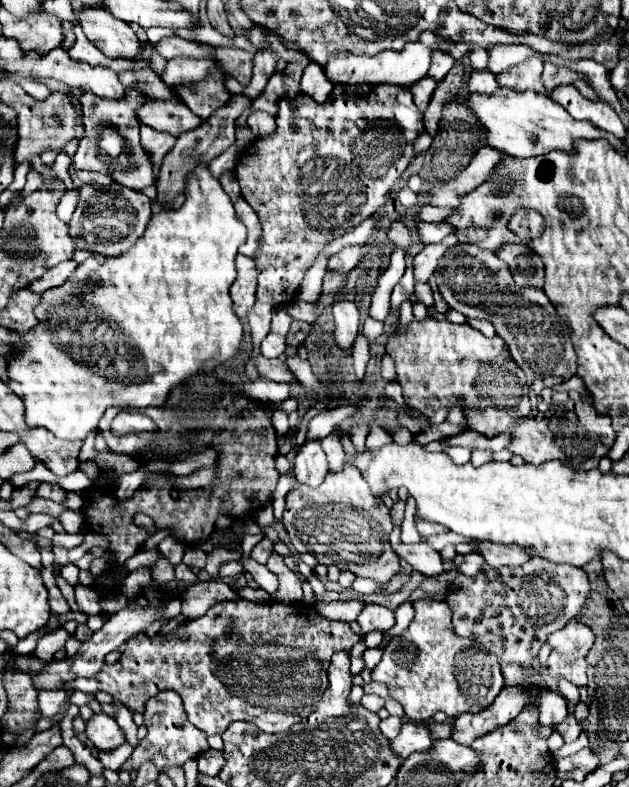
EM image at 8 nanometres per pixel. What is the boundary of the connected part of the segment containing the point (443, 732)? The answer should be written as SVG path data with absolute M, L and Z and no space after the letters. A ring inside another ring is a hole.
M446 719L442 725L440 725L440 723L436 725L436 723L432 721L432 723L430 723L430 727L432 727L432 731L434 731L434 739L450 737L450 735L452 735L452 731L450 731L450 729L452 729L452 723L454 723L452 719Z

